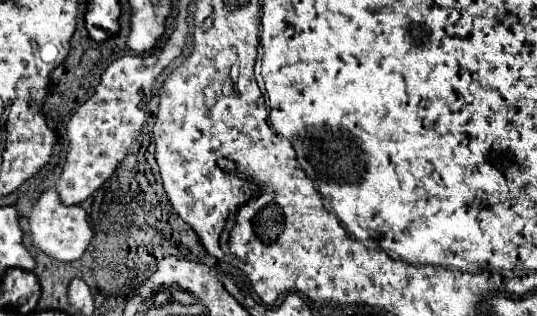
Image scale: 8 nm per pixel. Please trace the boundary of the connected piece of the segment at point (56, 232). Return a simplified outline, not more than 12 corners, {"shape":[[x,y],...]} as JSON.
{"shape":[[44,191],[28,217],[34,247],[80,259],[92,239],[86,211]]}

